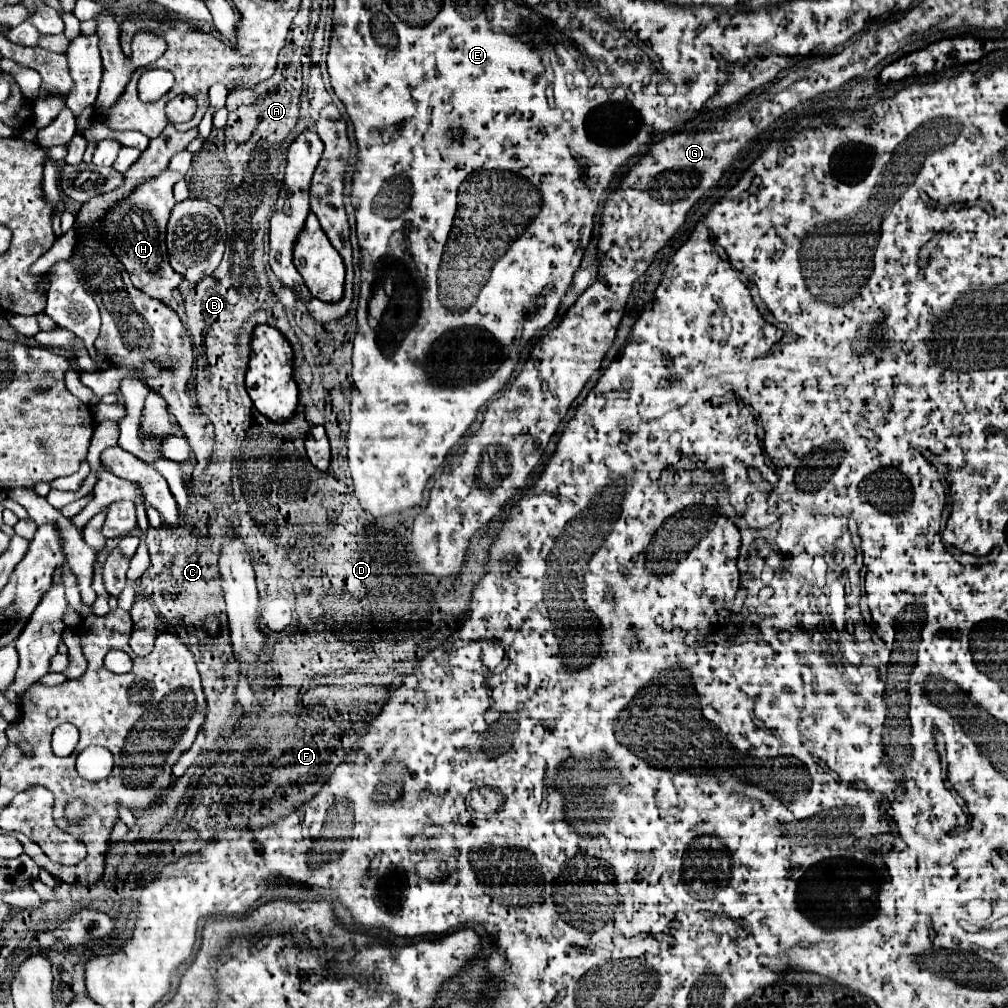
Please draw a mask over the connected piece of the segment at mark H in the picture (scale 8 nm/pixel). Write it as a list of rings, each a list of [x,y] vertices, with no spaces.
[[[165,169],[159,177],[151,177],[151,181],[143,181],[127,201],[119,201],[113,209],[107,211],[107,217],[101,221],[103,235],[115,235],[115,257],[123,263],[131,281],[137,289],[143,289],[149,297],[159,299],[161,303],[169,303],[173,289],[179,287],[183,277],[175,273],[167,261],[165,249],[165,225],[169,221],[171,209],[175,207],[173,185],[183,179],[181,173]]]

